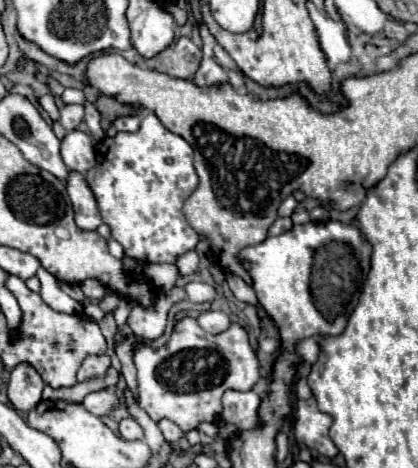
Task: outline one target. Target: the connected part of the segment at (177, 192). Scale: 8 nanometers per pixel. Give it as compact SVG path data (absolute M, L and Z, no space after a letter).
M148 112L142 118L140 130L134 134L118 132L114 138L104 138L98 144L96 166L88 170L86 180L96 196L102 220L110 226L112 238L122 244L124 254L142 262L142 264L162 264L176 262L176 258L188 250L194 250L198 244L198 232L186 222L182 204L196 190L198 174L192 164L192 148L182 138L166 130L156 114Z

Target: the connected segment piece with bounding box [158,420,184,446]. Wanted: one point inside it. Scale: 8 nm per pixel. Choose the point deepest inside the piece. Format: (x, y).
(172, 433)

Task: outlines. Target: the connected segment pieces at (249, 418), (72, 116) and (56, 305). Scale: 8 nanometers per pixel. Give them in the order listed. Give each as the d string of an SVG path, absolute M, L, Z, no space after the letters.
M228 390L222 398L224 408L220 412L220 418L224 422L232 422L238 426L238 430L256 430L260 426L260 396L256 392L232 392Z
M68 104L60 110L60 124L66 128L66 132L76 130L84 120L84 106Z
M42 266L37 270L36 276L40 280L40 296L50 308L54 308L56 312L64 312L64 314L76 314L82 310L82 306L74 298L70 298L60 288L58 280L50 272L46 272Z

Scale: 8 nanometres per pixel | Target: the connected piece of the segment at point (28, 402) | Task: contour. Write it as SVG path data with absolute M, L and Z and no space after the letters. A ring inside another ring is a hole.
M28 362L16 364L12 368L10 382L8 382L8 398L14 404L14 408L20 412L28 412L36 408L44 390L44 380L37 377L30 378L28 369L29 371L33 369Z

